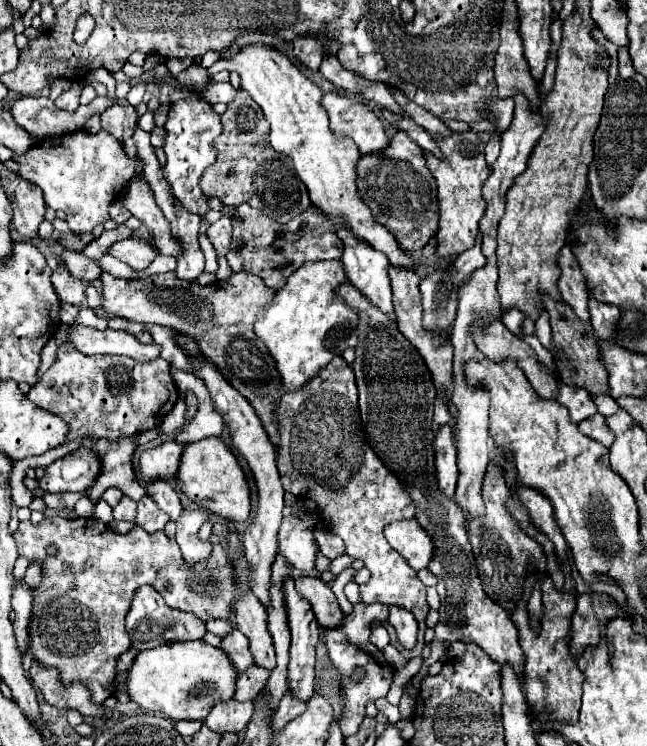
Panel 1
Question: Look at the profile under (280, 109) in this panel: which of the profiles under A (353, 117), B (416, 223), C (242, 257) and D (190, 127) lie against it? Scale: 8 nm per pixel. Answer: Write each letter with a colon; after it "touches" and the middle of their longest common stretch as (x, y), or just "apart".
A: touches (333, 131)
B: touches (370, 209)
C: touches (317, 208)
D: apart

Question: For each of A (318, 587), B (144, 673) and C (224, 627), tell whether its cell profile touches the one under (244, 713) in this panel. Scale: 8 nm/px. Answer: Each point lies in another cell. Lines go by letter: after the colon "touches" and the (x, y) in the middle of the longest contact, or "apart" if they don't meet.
A: apart
B: touches (215, 705)
C: apart

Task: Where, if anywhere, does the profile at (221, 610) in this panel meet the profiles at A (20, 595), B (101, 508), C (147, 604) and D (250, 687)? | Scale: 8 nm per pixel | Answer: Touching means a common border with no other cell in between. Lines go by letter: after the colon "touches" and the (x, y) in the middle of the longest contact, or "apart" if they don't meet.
A: touches (31, 607)
B: touches (100, 520)
C: touches (165, 603)
D: apart

